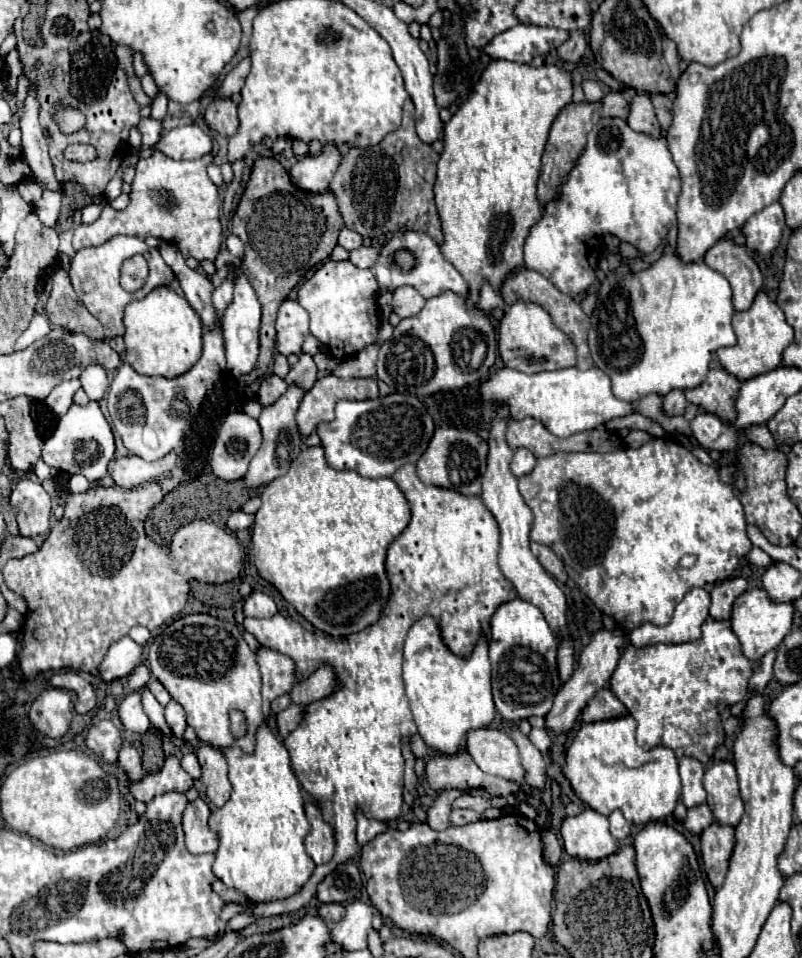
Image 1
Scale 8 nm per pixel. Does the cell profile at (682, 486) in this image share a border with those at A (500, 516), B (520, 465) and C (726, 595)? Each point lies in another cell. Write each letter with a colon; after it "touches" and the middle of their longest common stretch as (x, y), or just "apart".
A: touches (528, 506)
B: touches (530, 471)
C: touches (725, 578)

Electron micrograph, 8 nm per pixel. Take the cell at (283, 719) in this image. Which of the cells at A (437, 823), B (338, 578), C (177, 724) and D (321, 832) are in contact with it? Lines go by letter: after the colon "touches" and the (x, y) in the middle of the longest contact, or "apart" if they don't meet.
A: apart
B: apart
C: apart
D: apart

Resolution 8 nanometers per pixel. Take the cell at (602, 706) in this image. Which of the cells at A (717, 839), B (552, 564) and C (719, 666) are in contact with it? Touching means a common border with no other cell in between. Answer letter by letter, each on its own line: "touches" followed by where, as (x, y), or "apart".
A: apart
B: apart
C: touches (617, 698)

